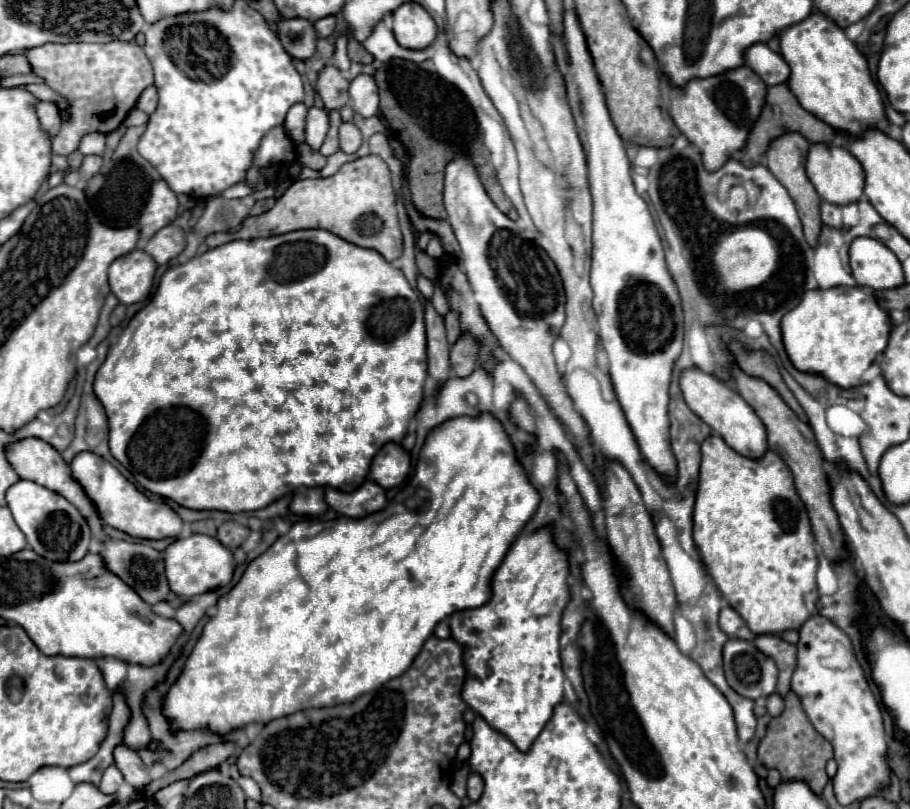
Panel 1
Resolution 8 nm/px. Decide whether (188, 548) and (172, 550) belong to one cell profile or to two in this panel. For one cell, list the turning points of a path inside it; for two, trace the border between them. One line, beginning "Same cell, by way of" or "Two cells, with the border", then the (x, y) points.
Same cell, by way of (180, 551)

